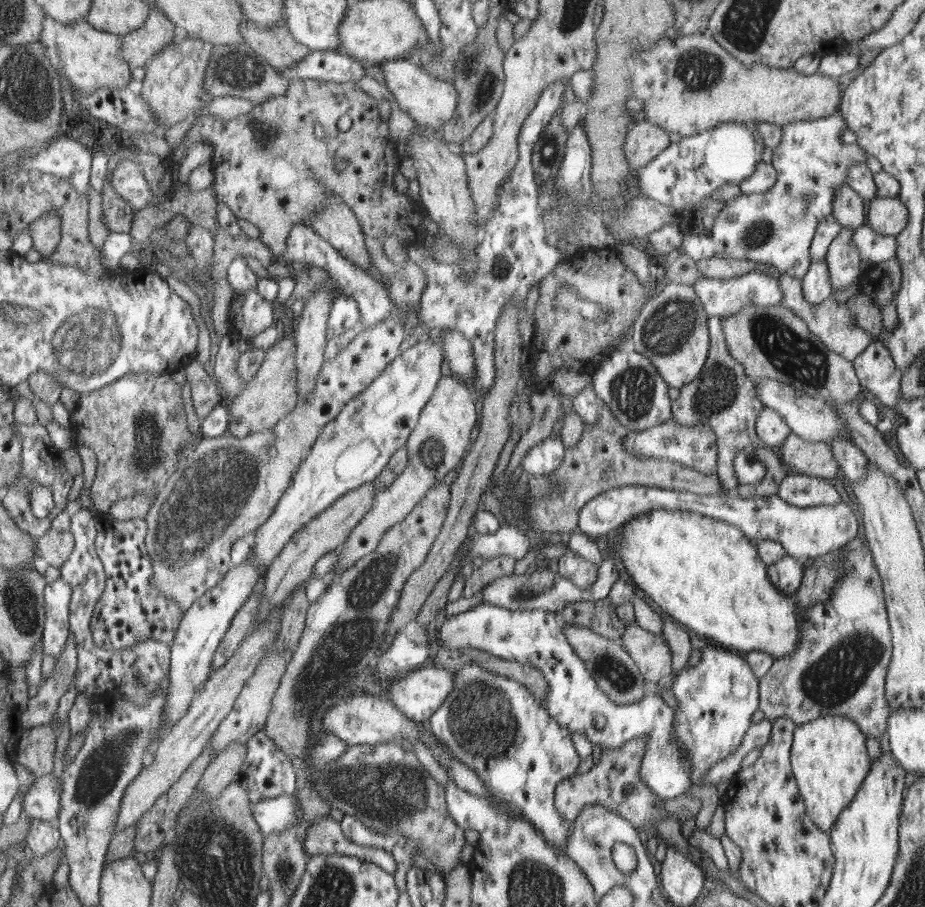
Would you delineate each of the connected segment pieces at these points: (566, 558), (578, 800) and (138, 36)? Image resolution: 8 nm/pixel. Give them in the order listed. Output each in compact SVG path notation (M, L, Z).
M570 549L559 558L558 564L558 572L578 588L585 589L597 579L599 568Z
M639 740L624 746L620 750L608 750L603 752L600 762L594 765L584 774L575 774L572 778L560 782L556 790L556 810L562 815L565 821L571 823L576 820L581 810L590 805L607 807L616 814L623 815L636 830L647 836L656 834L656 826L666 820L668 811L659 809L656 805L659 798L648 790L640 780L641 766L643 765L644 751L647 750L647 742Z
M153 7L146 22L134 32L122 36L123 58L133 67L145 67L156 53L174 42L175 23L162 11Z

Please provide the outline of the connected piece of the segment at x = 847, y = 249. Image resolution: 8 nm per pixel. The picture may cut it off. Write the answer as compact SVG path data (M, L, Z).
M842 227L840 235L836 236L828 248L825 260L830 271L832 293L844 290L861 279L859 272L862 259L852 245L854 232L854 229Z

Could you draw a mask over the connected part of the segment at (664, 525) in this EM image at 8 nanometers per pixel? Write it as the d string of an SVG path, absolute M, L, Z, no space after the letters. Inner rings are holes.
M680 509L649 510L624 523L619 538L617 554L621 558L623 574L628 573L633 583L672 620L697 634L708 636L709 641L712 638L714 645L742 654L764 651L775 660L787 657L798 644L803 610L817 602L829 600L831 590L843 573L841 562L845 557L841 549L814 557L804 571L799 589L794 594L784 594L770 582L766 566L758 558L759 552L744 536L743 530L720 519Z

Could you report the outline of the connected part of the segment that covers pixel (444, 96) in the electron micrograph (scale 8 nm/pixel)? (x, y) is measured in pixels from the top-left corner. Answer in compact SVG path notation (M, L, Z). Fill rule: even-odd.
M412 58L383 61L380 67L384 74L385 86L396 98L400 110L406 112L418 124L441 131L442 126L458 112L459 95L454 84L436 80Z

